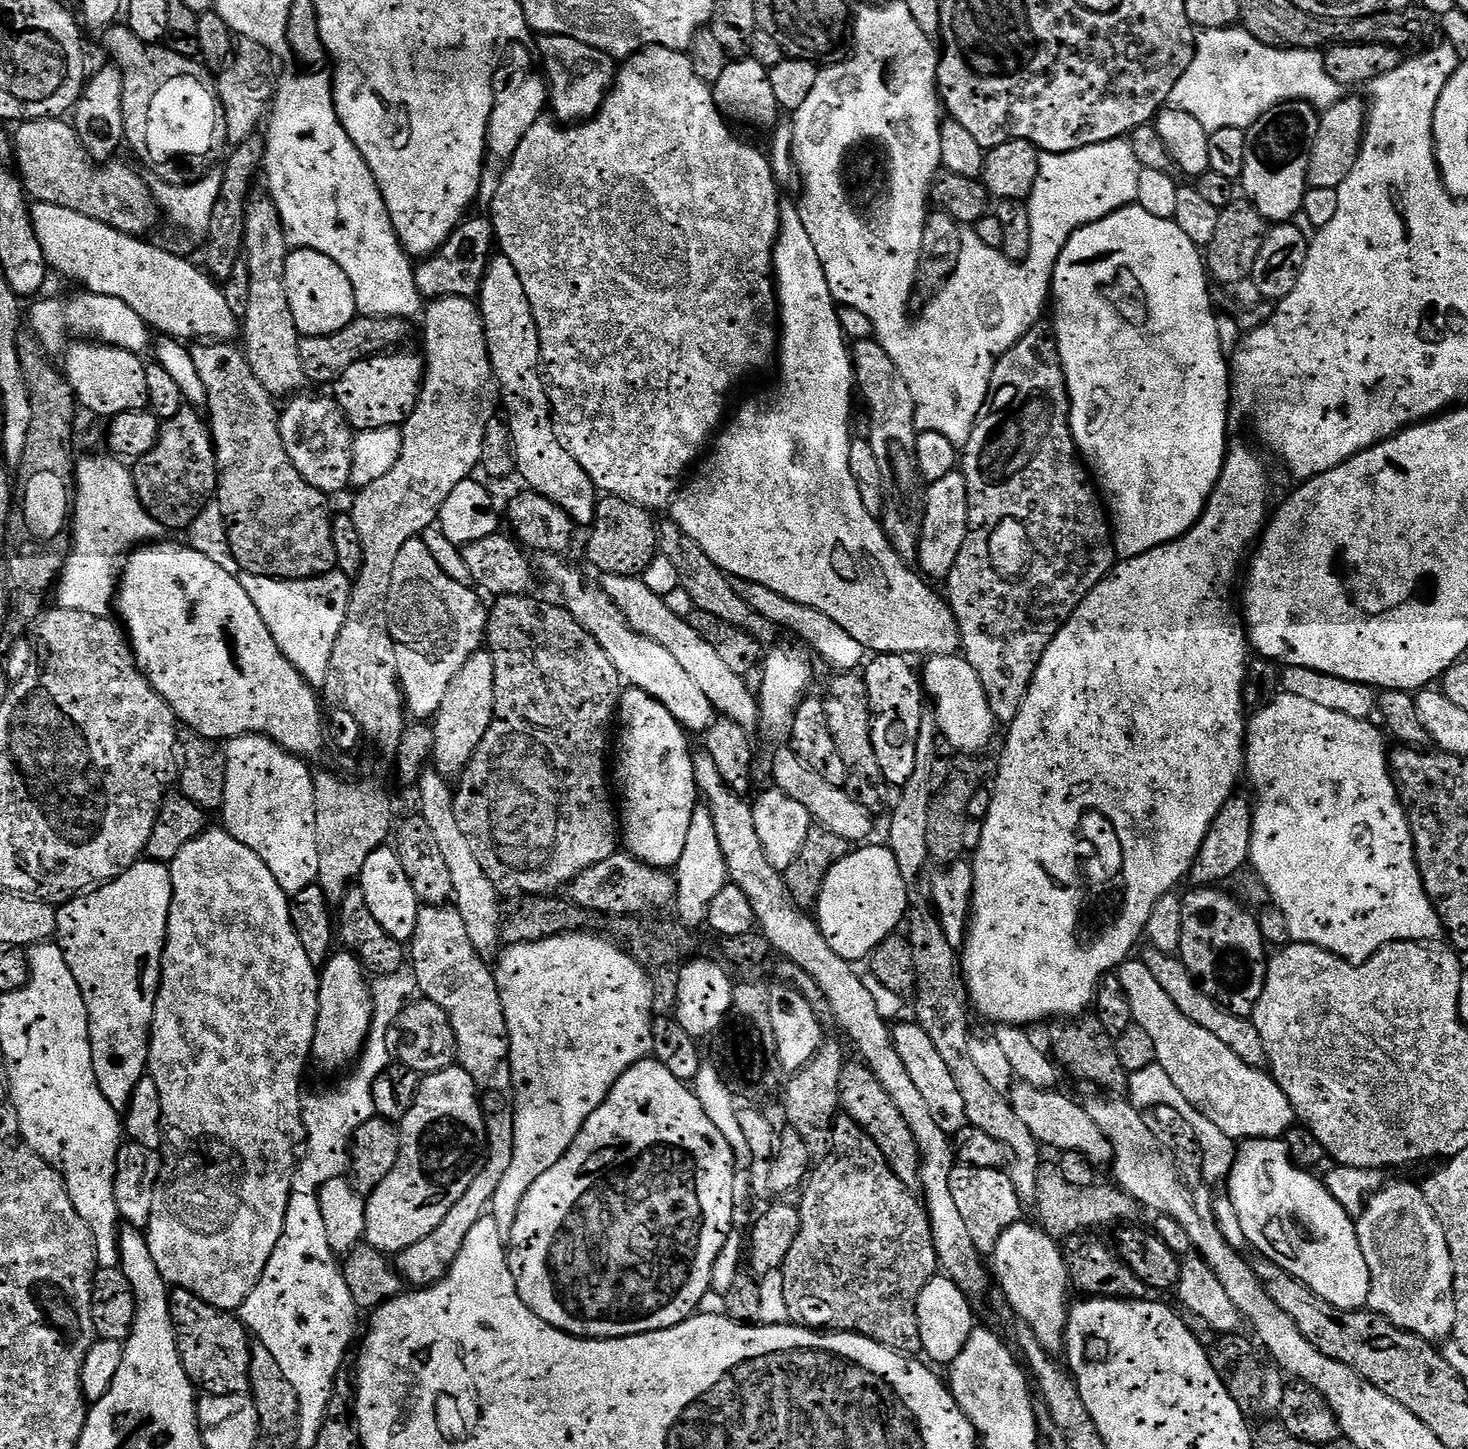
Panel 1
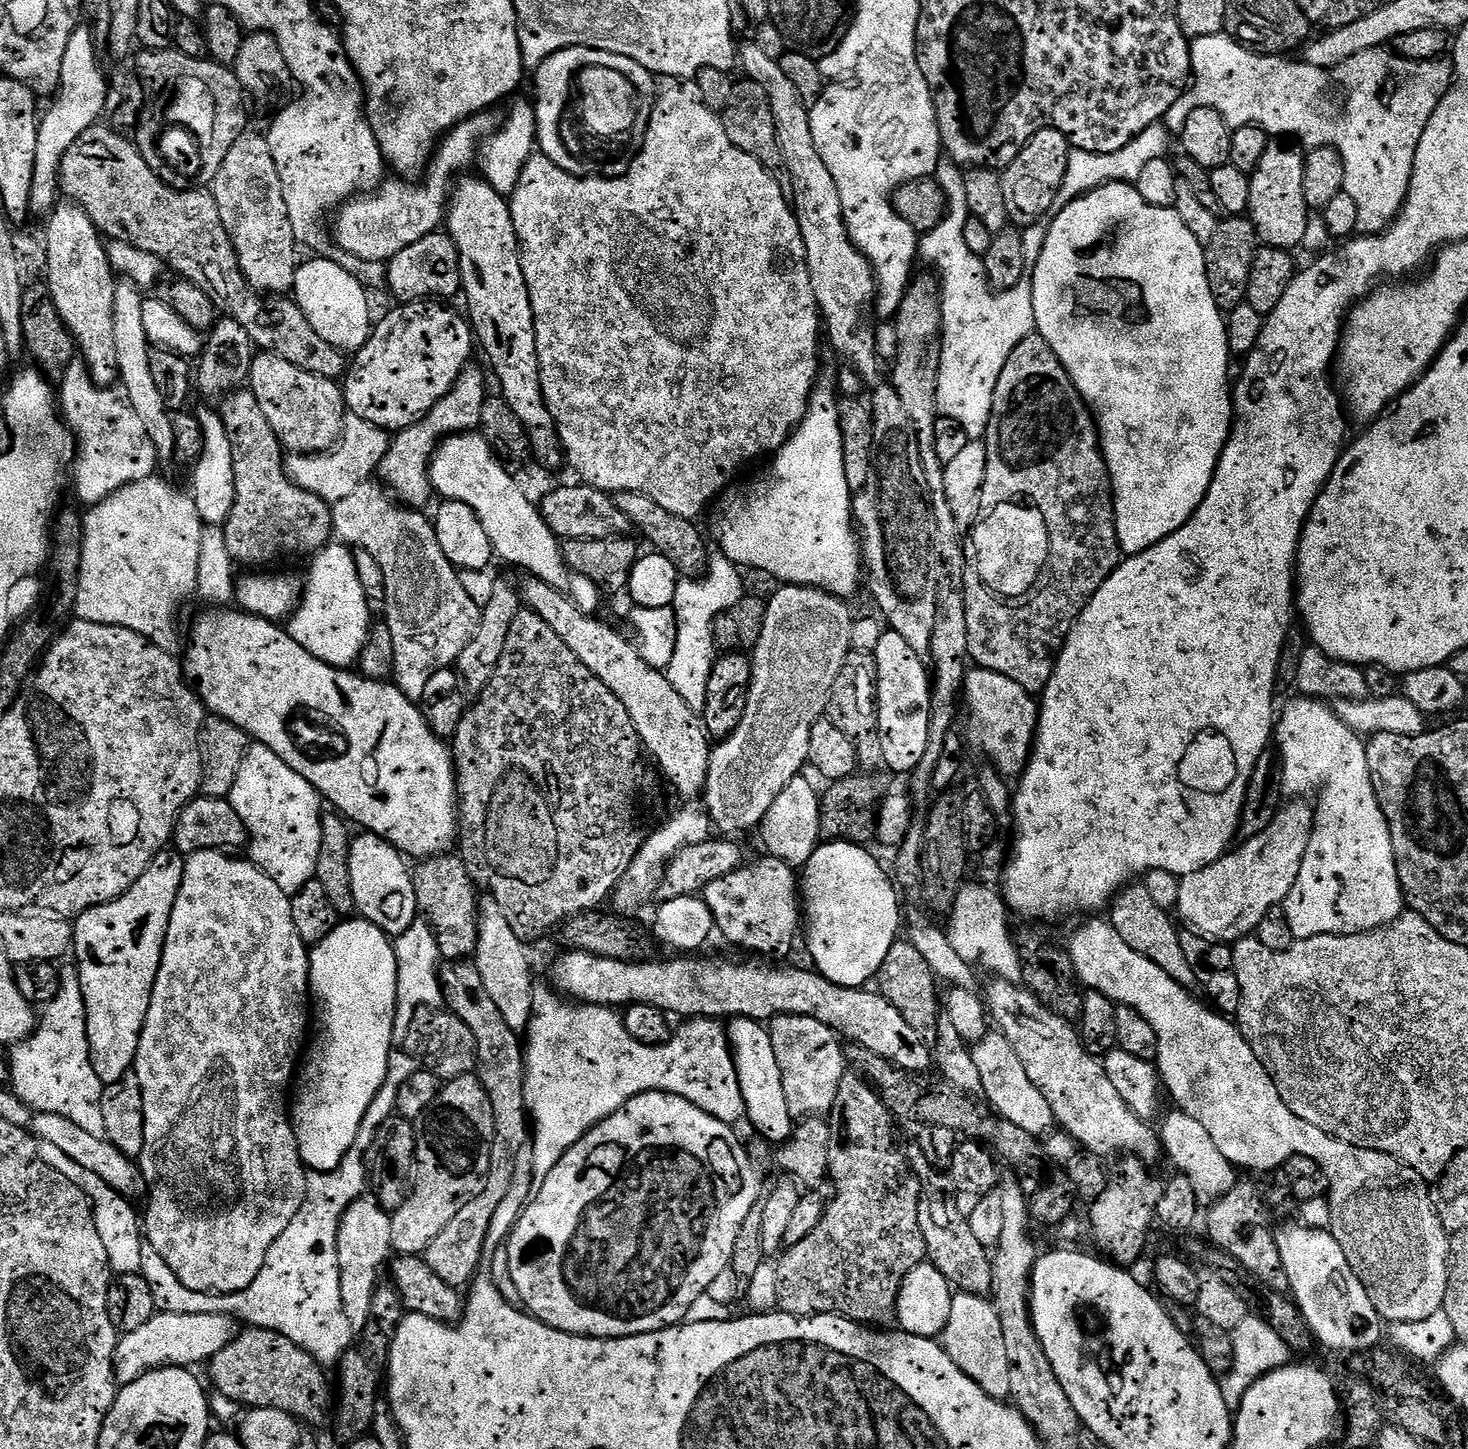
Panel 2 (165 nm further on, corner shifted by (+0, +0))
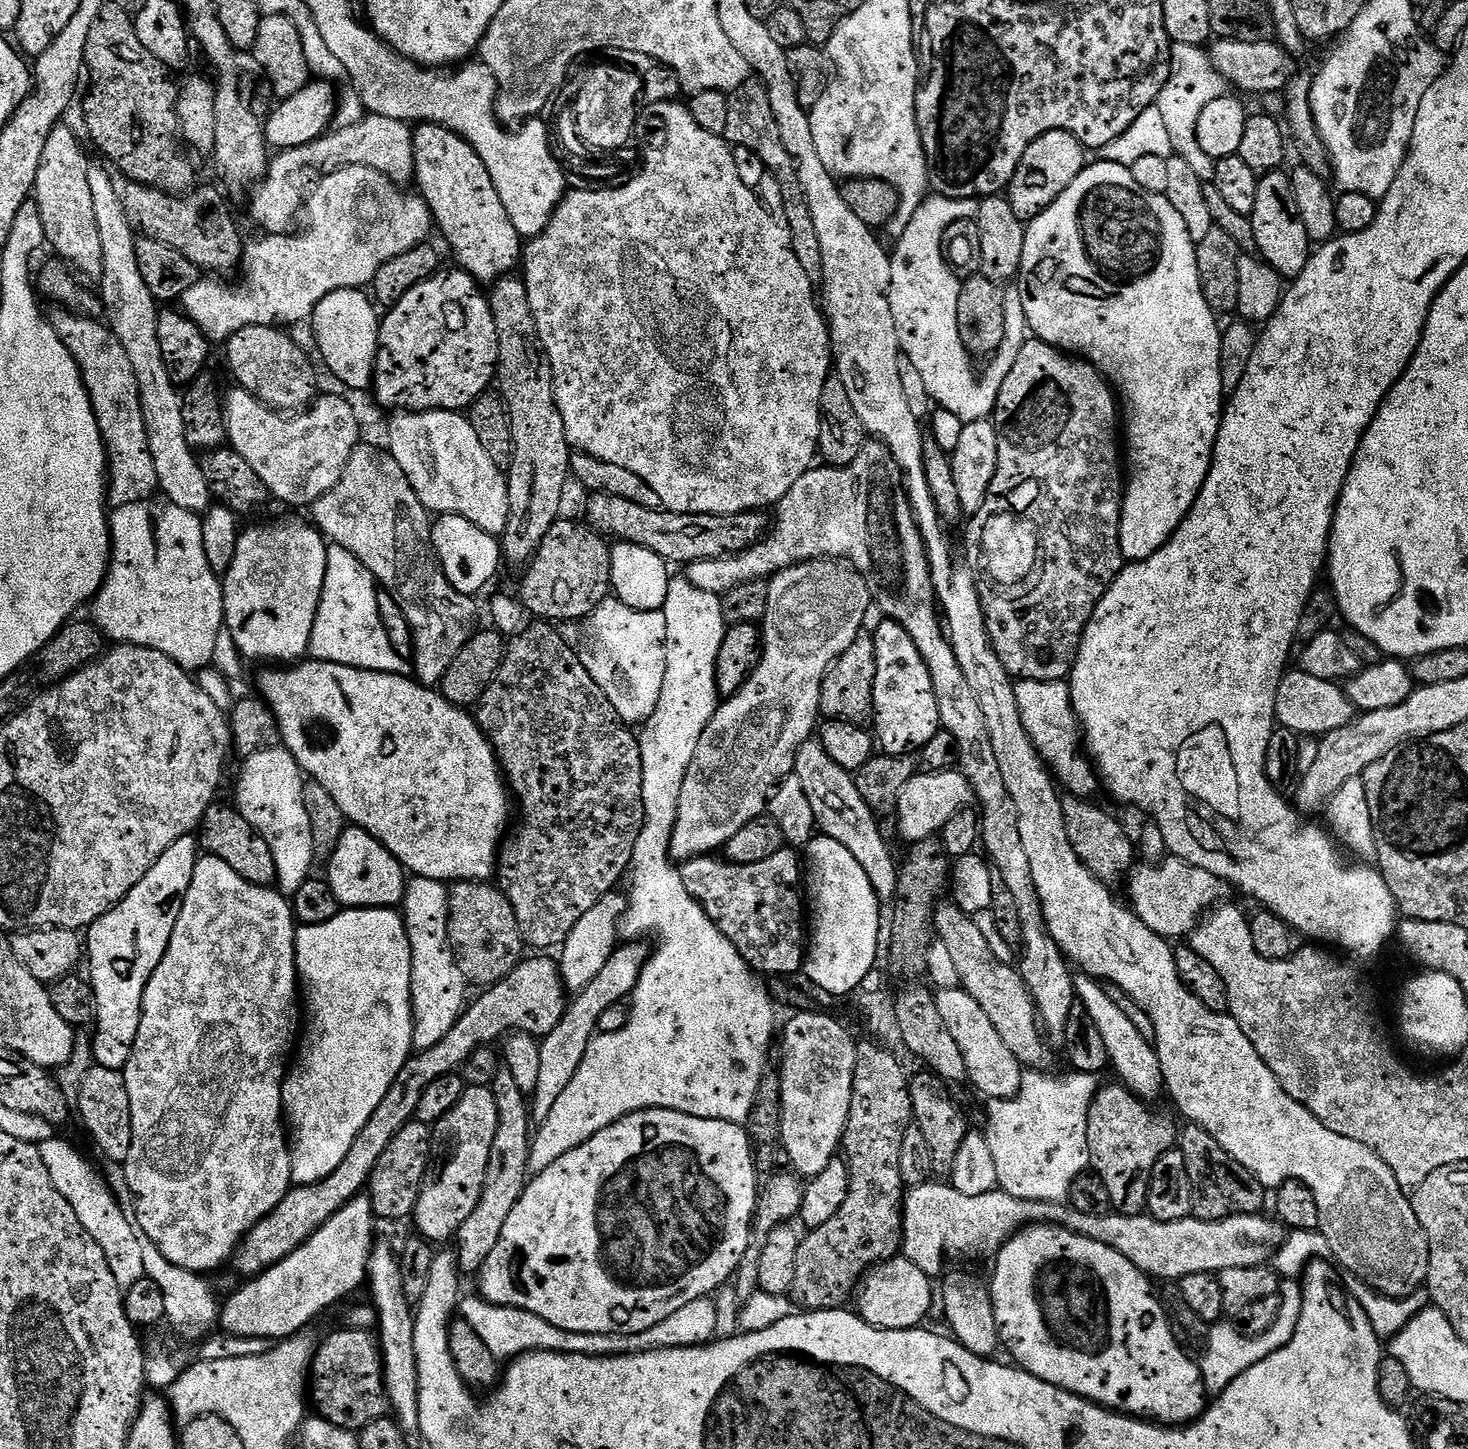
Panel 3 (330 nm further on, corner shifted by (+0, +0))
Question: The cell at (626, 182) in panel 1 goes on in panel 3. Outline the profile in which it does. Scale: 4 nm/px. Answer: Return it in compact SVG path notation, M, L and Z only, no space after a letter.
M662 100L652 102L647 105L646 112L656 120L664 123L664 145L657 152L652 152L648 156L648 161L644 164L644 169L637 176L633 175L627 184L621 184L618 188L603 188L597 192L589 190L569 191L560 205L553 212L546 230L542 234L531 237L522 248L522 279L526 290L530 294L530 310L536 319L536 329L538 338L548 355L548 361L552 367L552 381L554 382L554 394L556 395L556 405L562 414L562 422L566 426L566 438L569 445L577 452L585 452L602 462L611 462L614 466L622 466L630 470L630 474L638 474L654 494L658 494L660 504L669 512L681 512L682 514L714 514L715 516L729 516L739 512L758 512L771 509L779 504L786 494L790 494L790 486L802 478L809 468L813 467L817 459L820 447L820 399L822 390L826 386L828 377L834 368L834 357L832 354L832 336L828 332L828 321L824 318L821 305L818 303L818 292L814 289L814 282L802 270L802 262L798 262L798 254L794 254L794 246L790 238L790 222L786 218L786 210L782 202L780 187L775 182L768 182L768 185L756 193L750 185L744 184L740 177L740 168L736 165L737 153L733 145L729 144L723 136L710 134L710 130L702 130L698 122L694 122L694 114L690 114L687 103Z

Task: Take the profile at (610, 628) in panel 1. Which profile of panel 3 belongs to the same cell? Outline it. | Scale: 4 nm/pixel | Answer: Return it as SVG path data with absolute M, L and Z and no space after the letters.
M400 412L388 424L387 451L392 453L394 462L402 466L402 474L410 478L410 486L414 486L414 494L427 508L429 513L445 516L461 516L466 522L474 522L478 530L500 538L506 530L506 522L510 514L510 494L508 493L507 475L494 462L490 462L490 454L482 450L482 442L478 442L478 434L474 430L471 419L460 412Z

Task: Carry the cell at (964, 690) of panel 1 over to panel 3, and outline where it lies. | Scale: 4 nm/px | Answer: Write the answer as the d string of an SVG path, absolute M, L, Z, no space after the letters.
M1016 680L1018 712L1022 714L1022 724L1030 742L1044 759L1048 771L1058 781L1061 789L1081 798L1092 798L1096 791L1101 791L1102 781L1089 757L1082 754L1082 729L1080 720L1072 705L1071 687L1063 680L1038 682L1037 680Z

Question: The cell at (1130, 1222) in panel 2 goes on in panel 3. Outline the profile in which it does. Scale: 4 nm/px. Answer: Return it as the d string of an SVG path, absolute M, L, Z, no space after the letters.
M1119 1082L1105 1083L1090 1106L1089 1154L1091 1171L1106 1182L1113 1209L1122 1216L1143 1216L1154 1166L1162 1154L1173 1151L1178 1140L1177 1125L1159 1120L1149 1105Z

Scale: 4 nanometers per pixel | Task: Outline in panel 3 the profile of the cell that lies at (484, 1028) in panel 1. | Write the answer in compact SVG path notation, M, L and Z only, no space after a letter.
M501 1070L494 1078L491 1090L494 1094L494 1102L498 1102L498 1134L494 1134L494 1146L490 1154L490 1166L486 1174L482 1198L478 1206L474 1206L474 1214L470 1214L466 1222L462 1222L454 1237L454 1251L459 1271L472 1272L472 1274L479 1273L486 1258L490 1258L494 1246L498 1246L502 1226L506 1226L506 1218L510 1218L510 1210L518 1206L530 1179L528 1159L532 1153L534 1132L530 1127L529 1097L522 1090L518 1090L518 1082L514 1082L514 1074L506 1070Z

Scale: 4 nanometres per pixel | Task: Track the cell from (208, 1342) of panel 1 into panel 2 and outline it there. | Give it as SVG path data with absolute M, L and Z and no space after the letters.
M248 1326L237 1331L231 1342L222 1350L218 1350L218 1354L214 1354L211 1360L207 1361L207 1368L209 1374L212 1375L212 1382L216 1386L215 1391L245 1409L273 1408L274 1410L282 1410L286 1414L296 1417L305 1425L324 1424L327 1420L329 1423L330 1417L333 1415L334 1388L333 1385L332 1388L328 1385L327 1374L329 1373L326 1368L290 1338L286 1338L274 1330Z

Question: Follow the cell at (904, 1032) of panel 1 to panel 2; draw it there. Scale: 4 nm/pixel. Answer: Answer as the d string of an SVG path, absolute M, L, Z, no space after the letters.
M571 950L563 953L565 956L560 956L556 960L556 965L552 968L552 976L560 983L559 991L563 993L565 997L571 998L573 1001L582 1004L600 1004L603 1008L615 1008L617 1010L623 1009L625 1006L632 1004L645 1004L646 1006L657 1007L658 1010L667 1013L669 1017L675 1018L675 1016L692 1016L691 1018L707 1018L709 1020L723 1021L725 1018L733 1018L741 1016L742 1018L754 1019L761 1022L770 1022L776 1016L805 1016L806 1018L818 1018L818 1022L822 1022L826 1026L830 1026L836 1033L838 1033L845 1041L853 1044L861 1044L866 1046L866 1050L874 1050L874 1054L878 1054L882 1058L886 1058L890 1062L897 1064L902 1070L907 1072L928 1072L934 1064L934 1052L930 1047L930 1044L923 1040L917 1031L913 1029L906 1022L906 1019L902 1018L898 1009L886 1000L879 991L865 990L864 988L847 988L846 986L838 986L834 982L830 982L825 976L820 975L819 972L808 968L771 968L771 963L768 962L756 962L760 964L743 964L740 960L715 960L712 956L704 956L699 960L699 955L696 954L684 954L679 958L680 960L652 960L653 958L645 958L639 962L634 960L615 960L614 958L602 958L601 956L595 956L589 952L574 952Z

